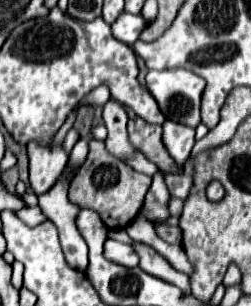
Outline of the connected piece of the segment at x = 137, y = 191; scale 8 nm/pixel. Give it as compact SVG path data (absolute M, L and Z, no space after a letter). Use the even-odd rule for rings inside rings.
M92 139L90 153L70 187L70 201L78 207L96 211L108 229L124 229L140 213L150 181L152 179L148 175L130 169L130 165L126 165L122 159L110 157L110 153L106 153L104 141Z

